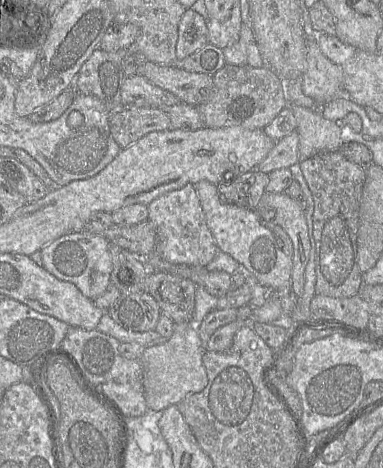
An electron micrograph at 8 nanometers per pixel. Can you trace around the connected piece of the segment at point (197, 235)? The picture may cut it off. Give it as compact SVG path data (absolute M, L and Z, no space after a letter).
M195 185L167 192L148 206L148 220L156 229L155 254L171 264L205 267L216 256L219 248L207 226Z

